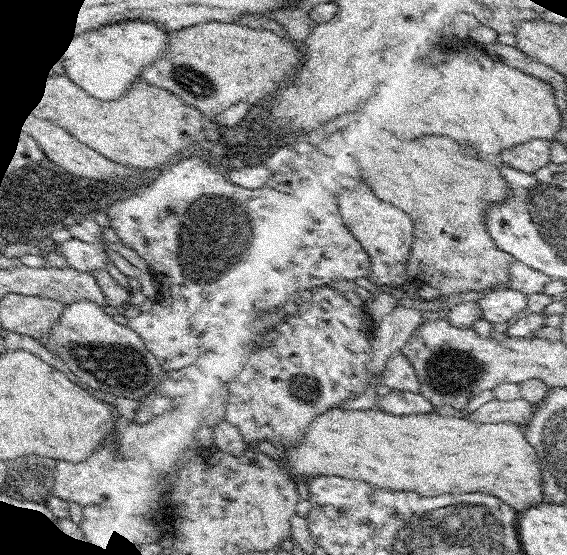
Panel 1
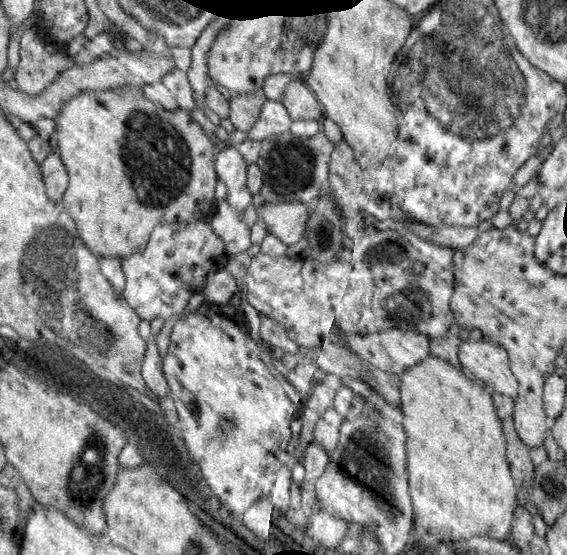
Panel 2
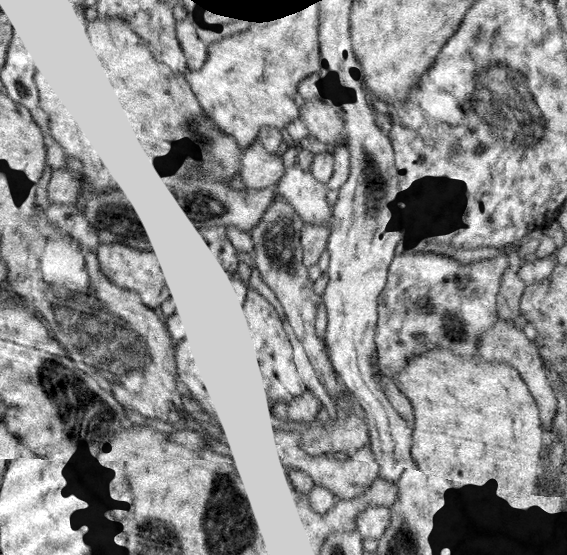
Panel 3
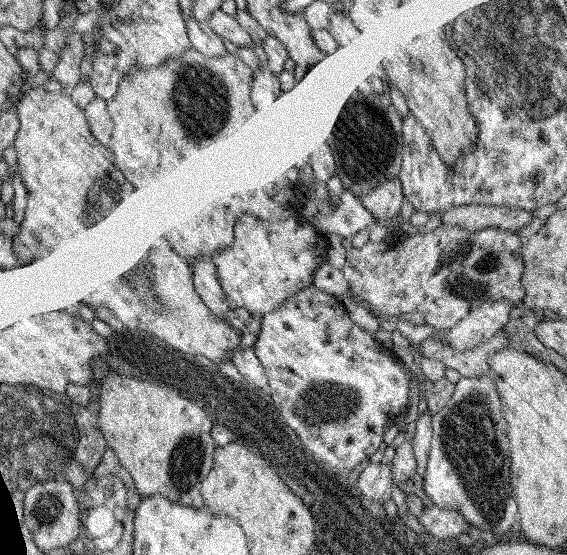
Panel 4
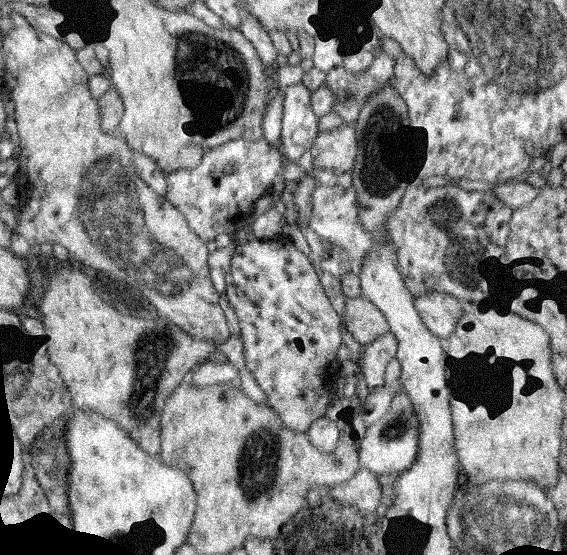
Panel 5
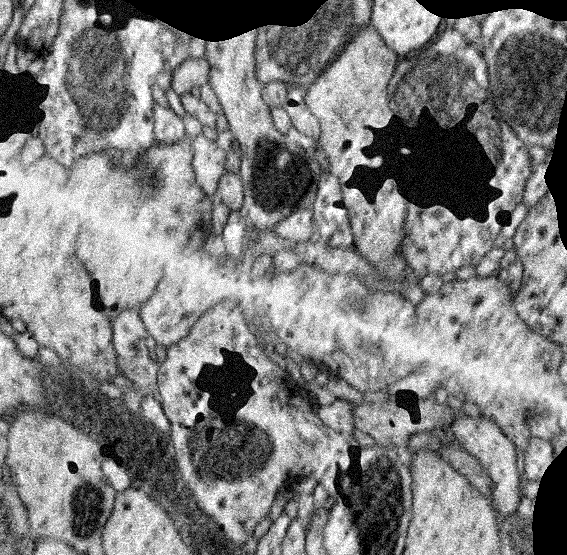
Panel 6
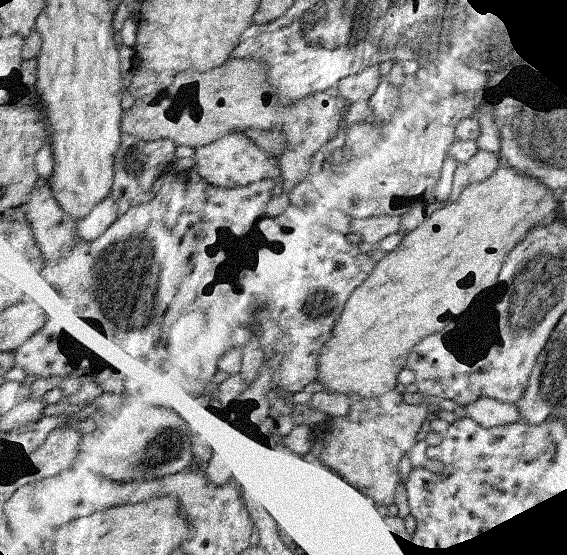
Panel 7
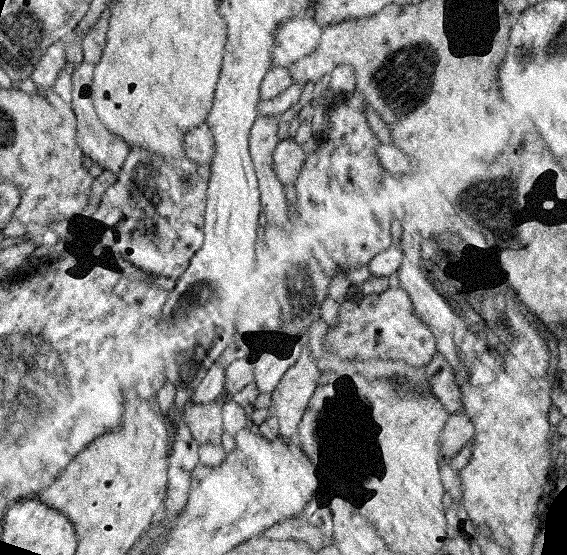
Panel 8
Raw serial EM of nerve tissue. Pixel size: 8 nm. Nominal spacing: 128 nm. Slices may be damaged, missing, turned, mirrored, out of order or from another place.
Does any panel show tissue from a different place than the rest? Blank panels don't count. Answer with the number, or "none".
none

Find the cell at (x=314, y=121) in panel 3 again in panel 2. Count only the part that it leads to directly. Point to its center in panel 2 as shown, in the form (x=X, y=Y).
(x=302, y=105)

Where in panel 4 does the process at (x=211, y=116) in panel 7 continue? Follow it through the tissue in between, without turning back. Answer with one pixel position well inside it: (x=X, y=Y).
(x=173, y=125)

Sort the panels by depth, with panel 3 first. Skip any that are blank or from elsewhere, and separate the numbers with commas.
3, 8, 5, 2, 4, 6, 1, 7

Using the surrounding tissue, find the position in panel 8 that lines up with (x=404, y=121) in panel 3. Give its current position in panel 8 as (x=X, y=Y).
(x=137, y=394)

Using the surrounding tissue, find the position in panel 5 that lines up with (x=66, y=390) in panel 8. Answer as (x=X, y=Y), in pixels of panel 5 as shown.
(x=483, y=46)

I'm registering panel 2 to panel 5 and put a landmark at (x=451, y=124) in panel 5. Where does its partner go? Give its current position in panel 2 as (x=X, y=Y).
(x=403, y=167)

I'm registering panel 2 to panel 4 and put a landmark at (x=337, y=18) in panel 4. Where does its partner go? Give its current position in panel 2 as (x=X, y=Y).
(x=295, y=85)

